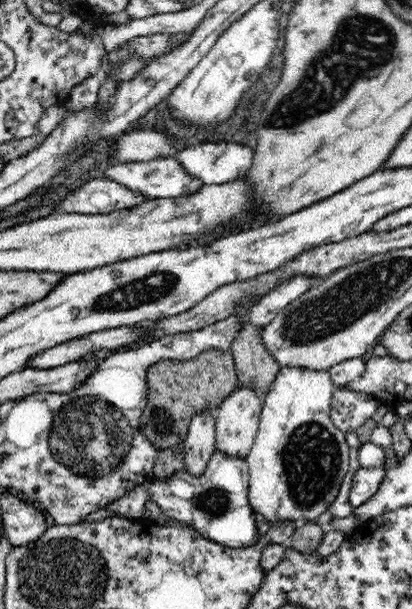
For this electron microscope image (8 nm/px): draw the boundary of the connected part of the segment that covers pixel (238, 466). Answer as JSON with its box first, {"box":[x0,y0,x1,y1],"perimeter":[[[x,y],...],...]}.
{"box":[106,451,259,549],"perimeter":[[[219,451],[210,457],[204,473],[192,475],[187,471],[178,471],[172,477],[158,481],[144,481],[136,489],[116,501],[106,505],[116,516],[146,520],[144,505],[148,499],[155,501],[164,515],[178,522],[185,521],[202,537],[230,549],[252,547],[259,538],[256,527],[256,516],[248,501],[249,469],[244,458],[224,455]]]}

